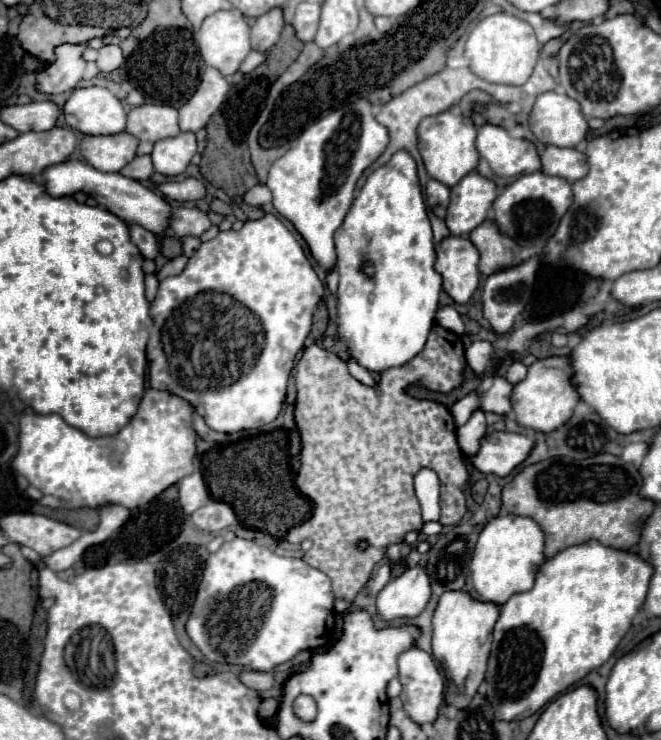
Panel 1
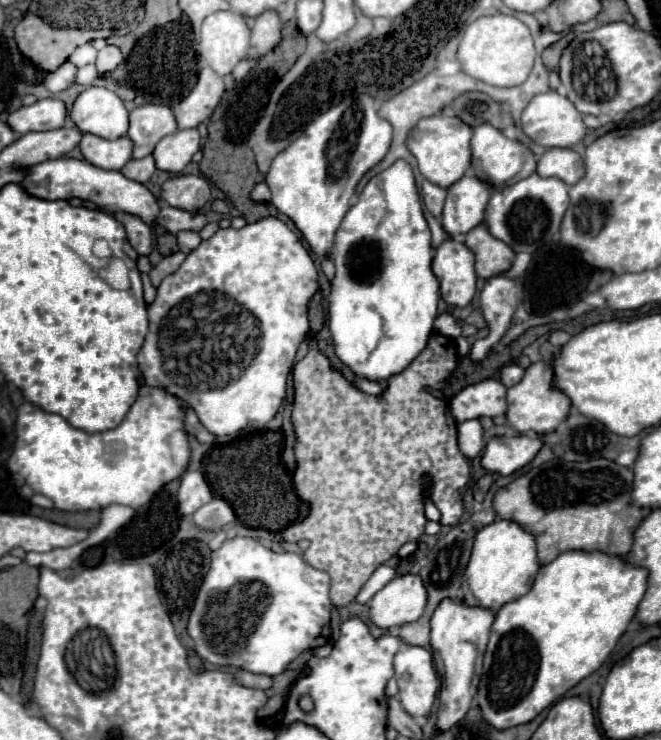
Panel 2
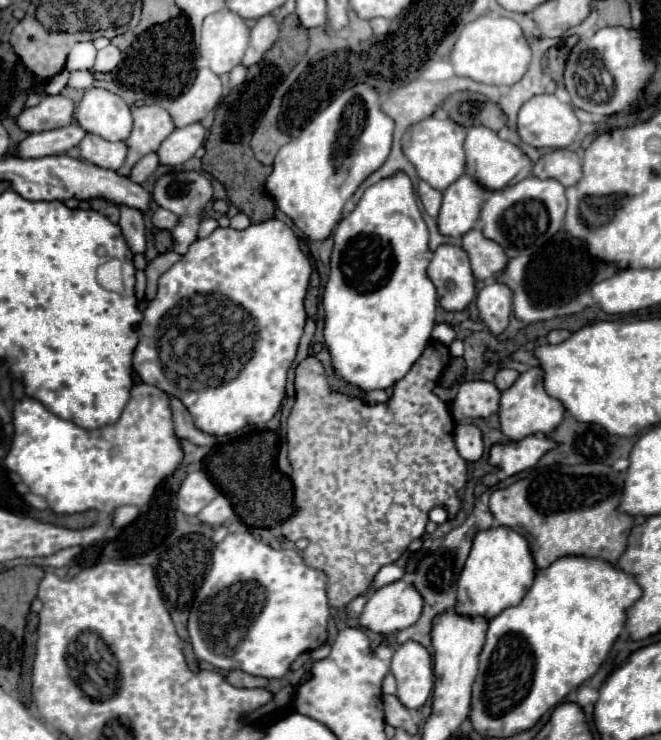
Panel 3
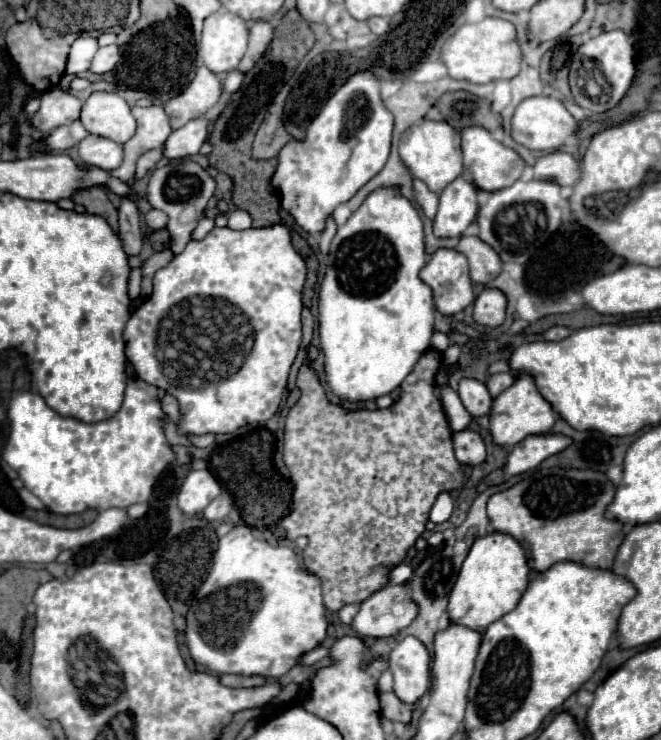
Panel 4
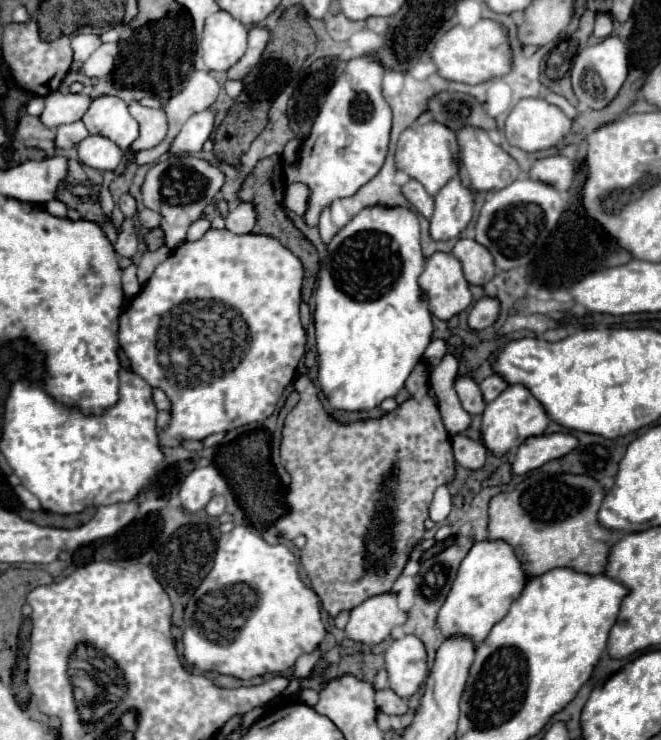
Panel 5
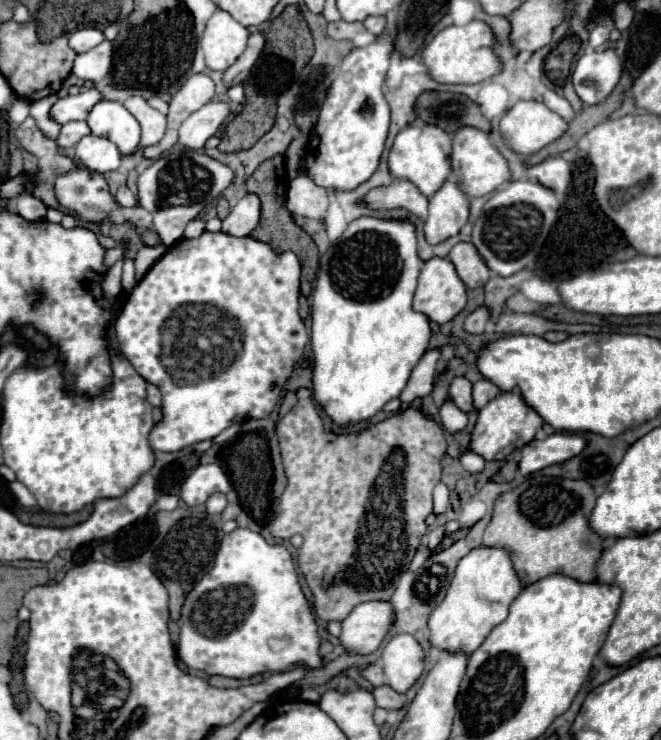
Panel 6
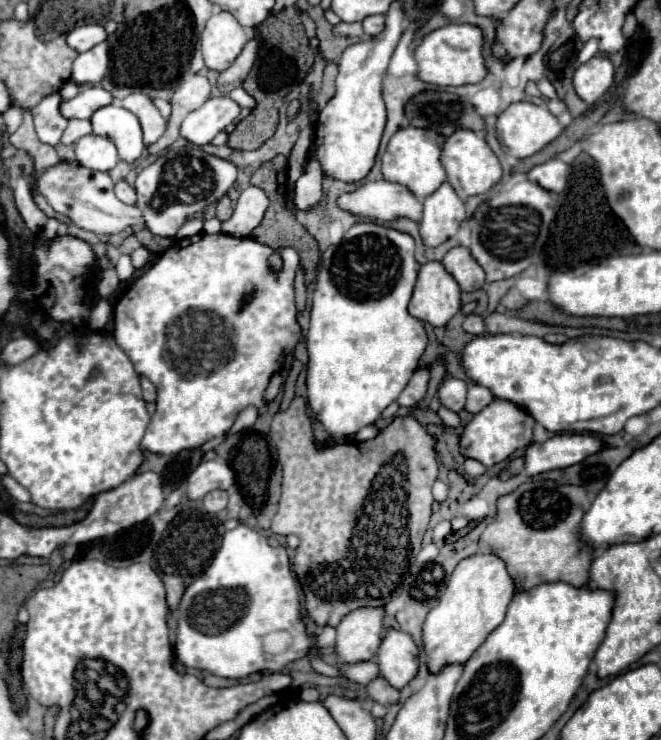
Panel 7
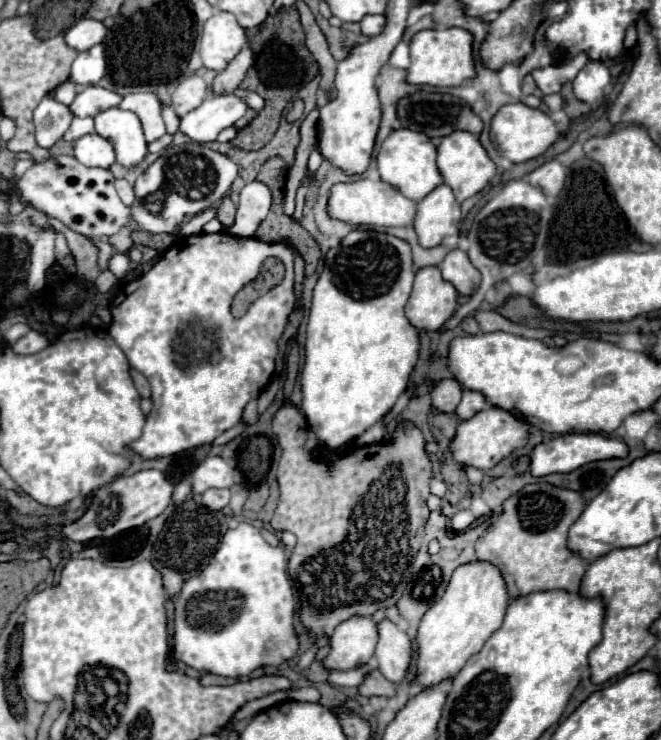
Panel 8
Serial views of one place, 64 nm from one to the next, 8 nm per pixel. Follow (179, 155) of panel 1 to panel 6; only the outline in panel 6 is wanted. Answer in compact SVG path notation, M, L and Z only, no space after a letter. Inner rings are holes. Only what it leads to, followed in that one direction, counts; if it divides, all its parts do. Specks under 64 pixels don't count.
M210 102L184 120L178 142L190 150L202 150L206 140L214 136L228 118L230 106L226 102Z

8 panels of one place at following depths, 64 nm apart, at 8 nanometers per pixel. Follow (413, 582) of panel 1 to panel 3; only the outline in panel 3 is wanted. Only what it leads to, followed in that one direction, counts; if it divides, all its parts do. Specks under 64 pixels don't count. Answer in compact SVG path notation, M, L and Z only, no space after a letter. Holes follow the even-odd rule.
M396 580L370 594L360 614L360 626L380 634L392 634L412 626L422 614L422 604L424 600L414 584Z

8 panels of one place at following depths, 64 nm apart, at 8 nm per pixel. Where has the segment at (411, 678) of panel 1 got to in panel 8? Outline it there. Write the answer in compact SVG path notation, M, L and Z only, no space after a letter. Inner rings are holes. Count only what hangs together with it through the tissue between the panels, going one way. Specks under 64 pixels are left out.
M390 620L378 624L378 646L376 646L376 668L390 682L398 684L406 678L412 660L412 642L406 632L398 630Z

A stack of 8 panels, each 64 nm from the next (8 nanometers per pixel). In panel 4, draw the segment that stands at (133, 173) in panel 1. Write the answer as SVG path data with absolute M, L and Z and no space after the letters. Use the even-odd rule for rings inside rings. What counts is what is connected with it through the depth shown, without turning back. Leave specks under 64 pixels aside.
M150 150L150 152L146 152L146 154L142 154L140 156L140 160L138 160L138 164L136 164L136 180L140 180L140 178L144 178L150 170L154 170L154 166L156 166L156 162L154 162L154 152Z

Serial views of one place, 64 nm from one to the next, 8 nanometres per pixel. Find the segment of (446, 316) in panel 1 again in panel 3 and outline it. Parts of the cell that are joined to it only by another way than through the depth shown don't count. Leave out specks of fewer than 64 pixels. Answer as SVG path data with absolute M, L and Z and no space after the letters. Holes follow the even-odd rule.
M440 322L440 324L434 326L432 338L434 340L442 340L442 344L450 344L452 340L456 340L456 330L448 322Z

